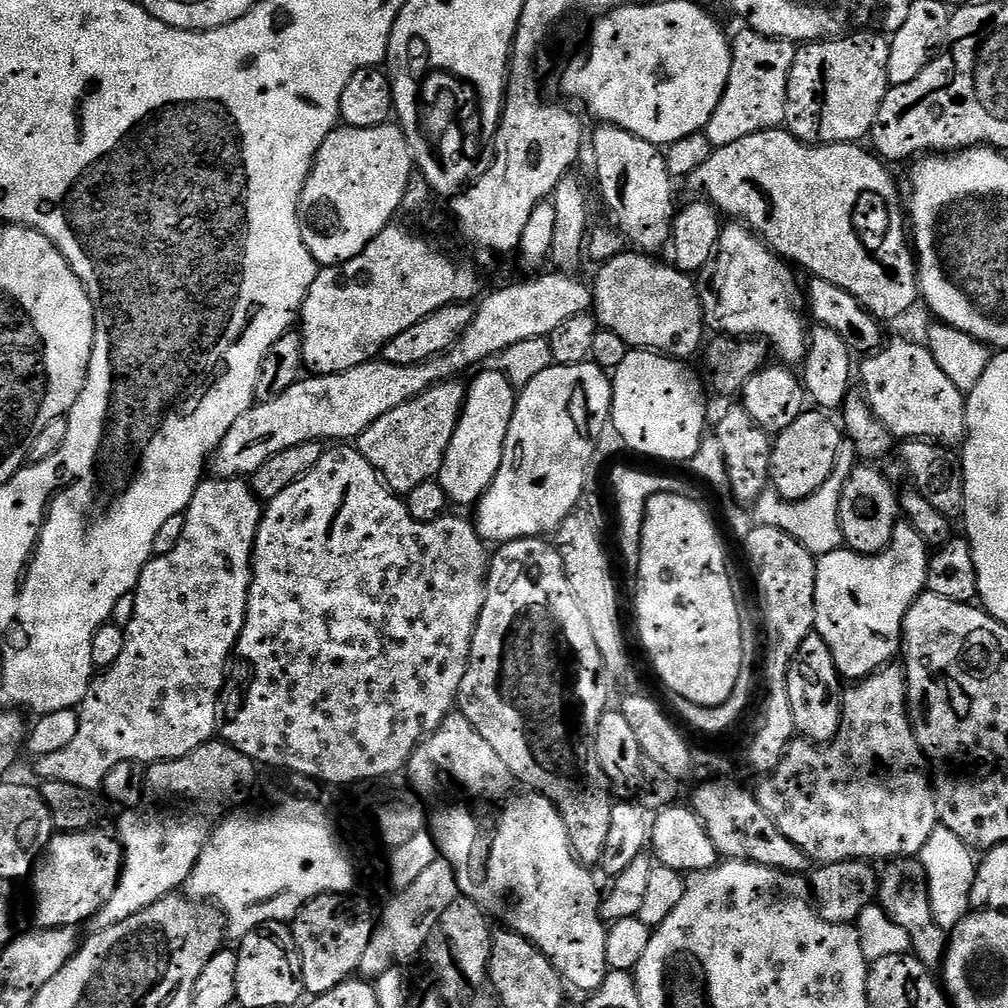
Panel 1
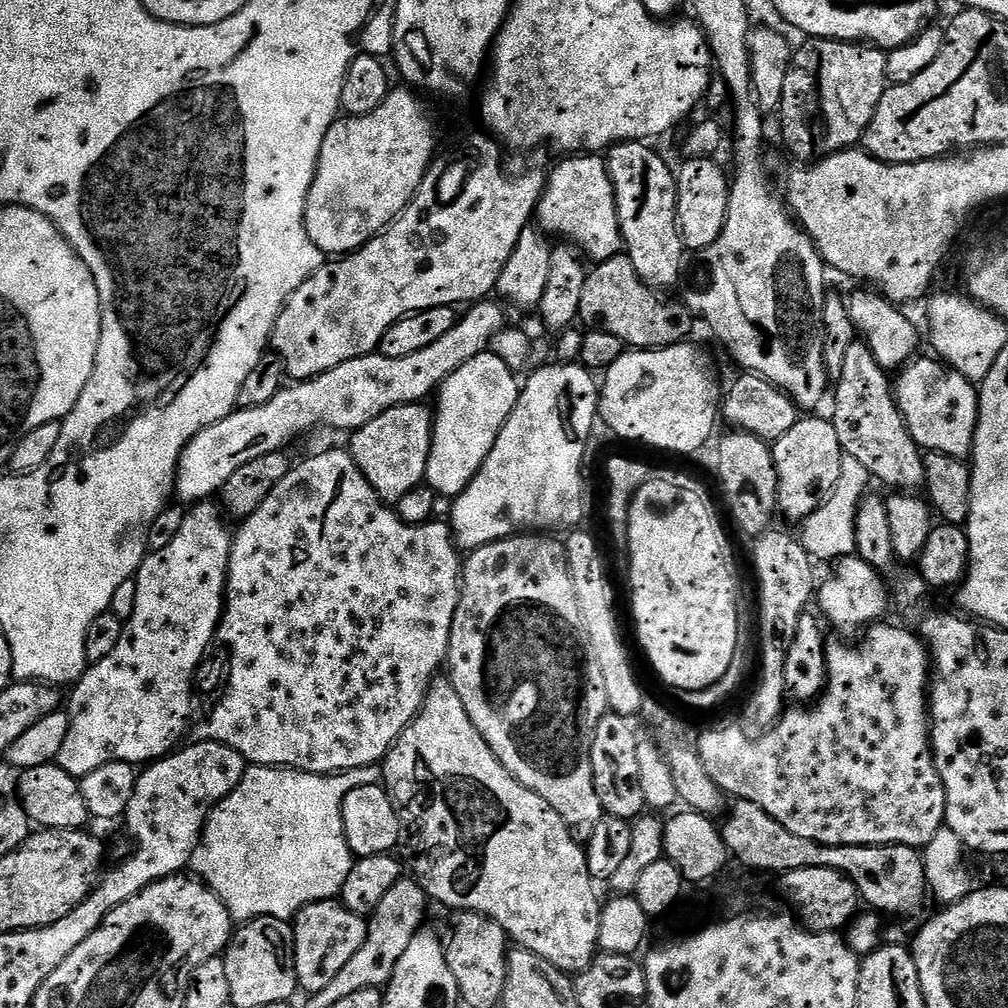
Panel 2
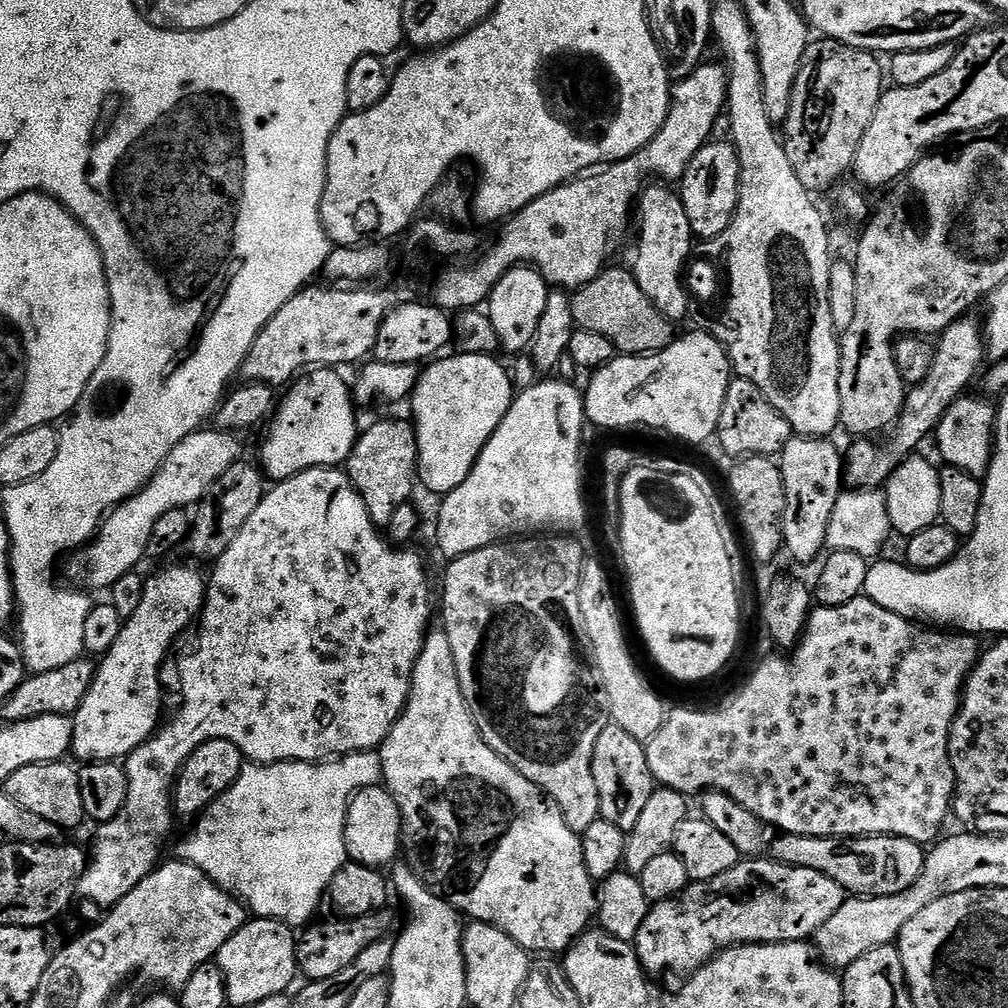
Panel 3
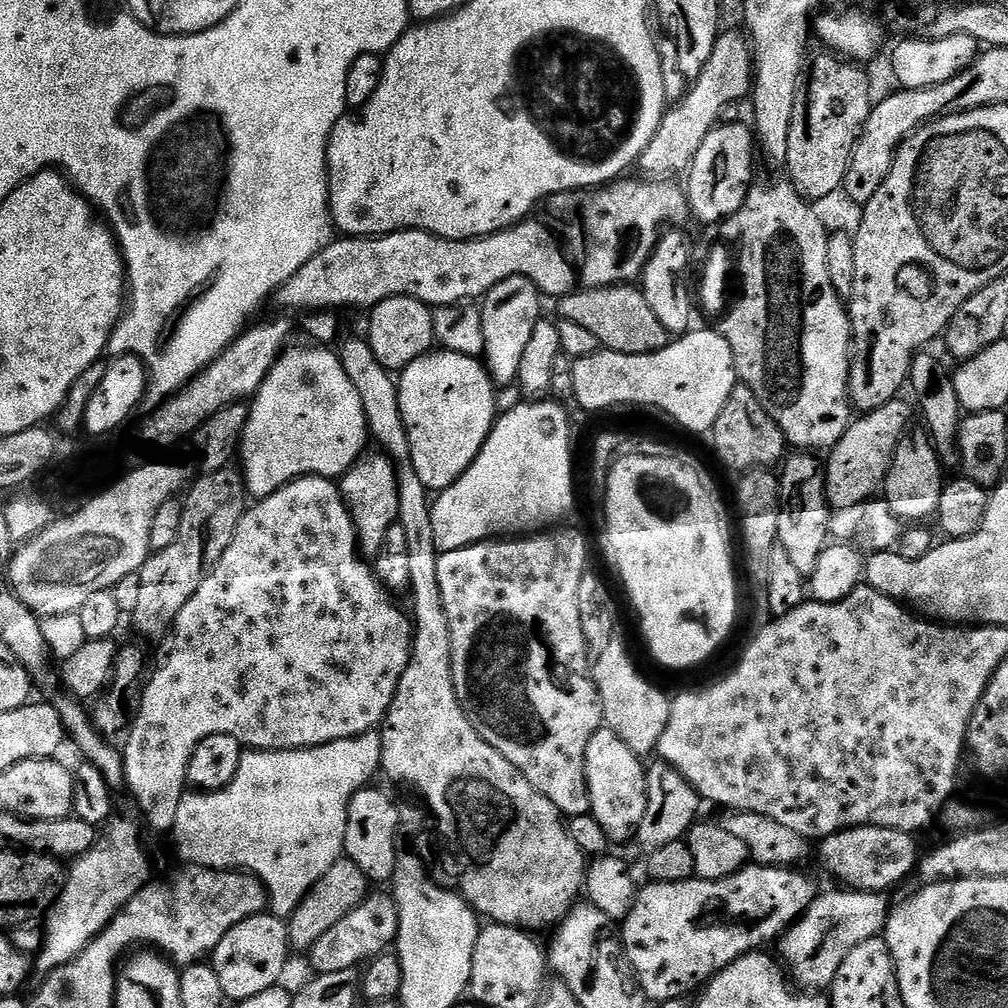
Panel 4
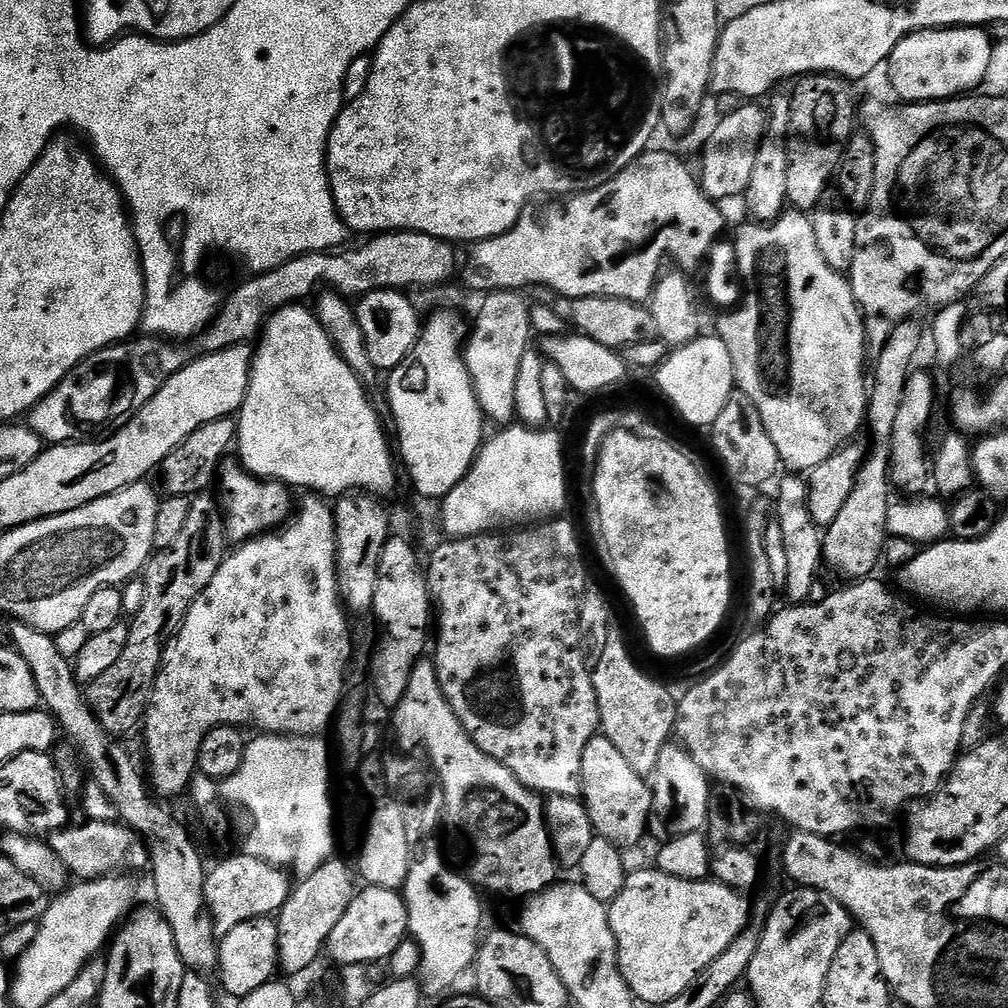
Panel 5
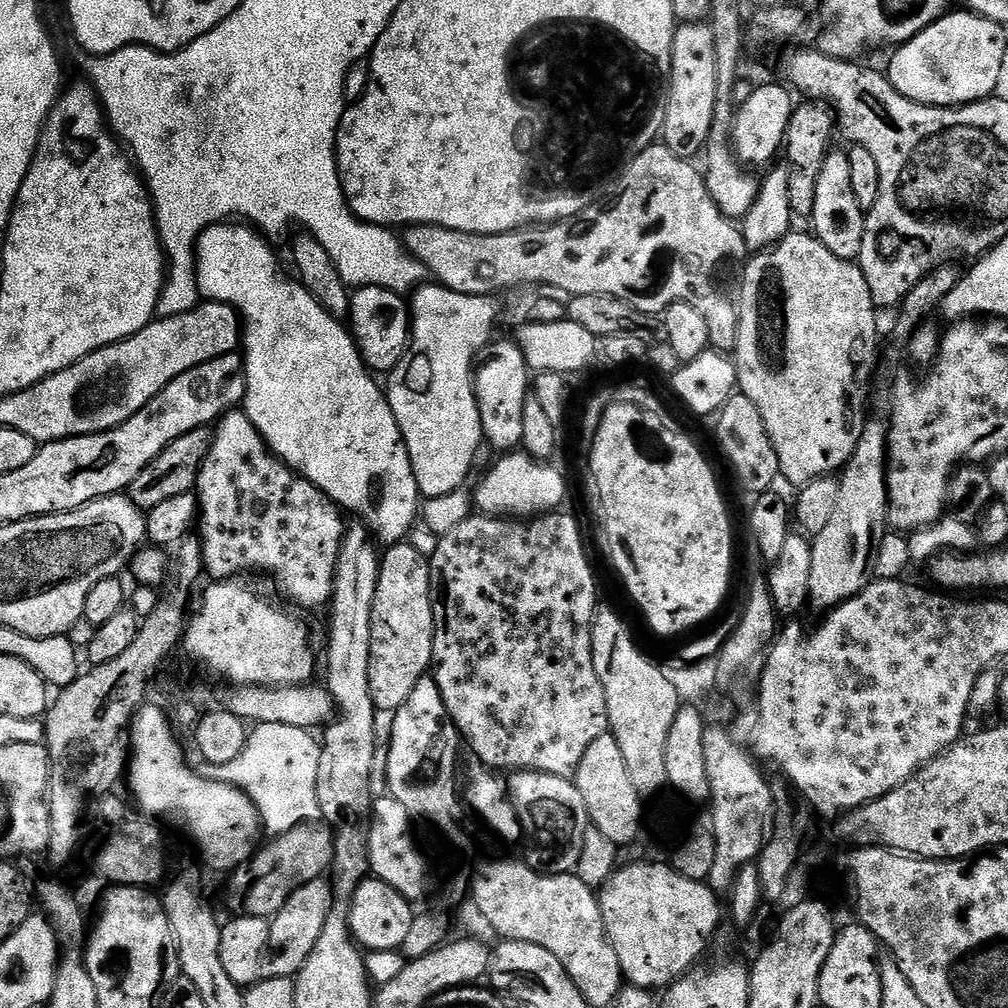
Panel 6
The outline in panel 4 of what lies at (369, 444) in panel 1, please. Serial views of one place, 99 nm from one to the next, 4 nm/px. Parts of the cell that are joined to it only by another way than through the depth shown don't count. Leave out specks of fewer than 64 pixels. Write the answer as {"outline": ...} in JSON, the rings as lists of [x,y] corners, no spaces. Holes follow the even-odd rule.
{"outline":[[[383,450],[375,451],[365,451],[364,455],[359,456],[338,480],[340,493],[356,527],[360,554],[365,558],[379,556],[381,550],[384,549],[386,534],[390,534],[390,526],[397,524],[400,519],[396,467]]]}

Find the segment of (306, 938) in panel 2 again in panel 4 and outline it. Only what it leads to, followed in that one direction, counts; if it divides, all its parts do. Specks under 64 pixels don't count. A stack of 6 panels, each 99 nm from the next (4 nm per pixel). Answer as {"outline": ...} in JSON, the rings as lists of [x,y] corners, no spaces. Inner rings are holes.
{"outline":[[[369,895],[350,914],[342,918],[326,934],[318,938],[310,949],[313,973],[325,976],[342,970],[359,969],[378,956],[385,955],[395,945],[398,934],[398,906],[391,895]]]}

